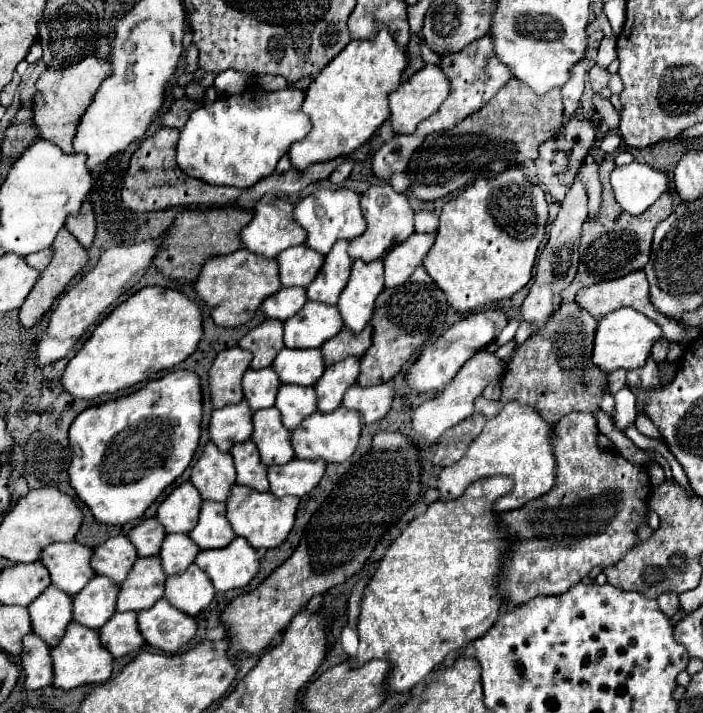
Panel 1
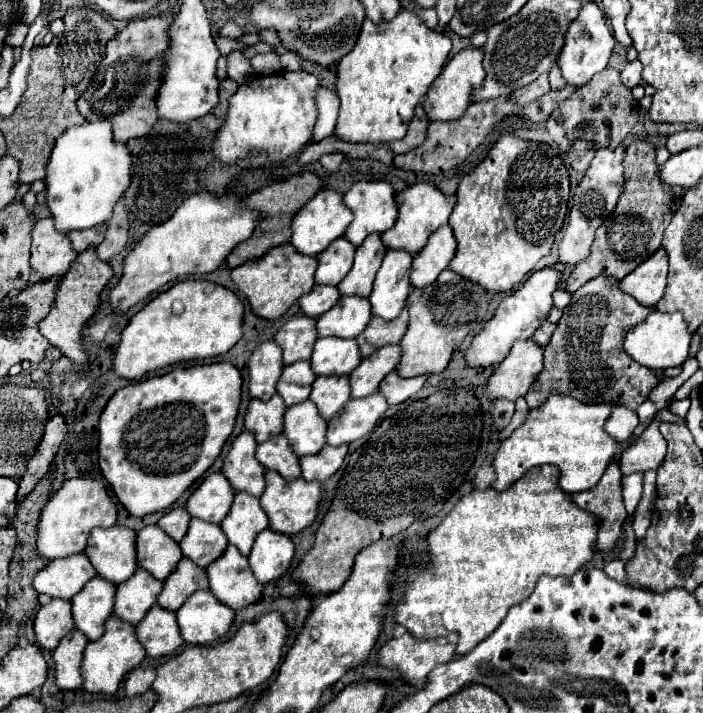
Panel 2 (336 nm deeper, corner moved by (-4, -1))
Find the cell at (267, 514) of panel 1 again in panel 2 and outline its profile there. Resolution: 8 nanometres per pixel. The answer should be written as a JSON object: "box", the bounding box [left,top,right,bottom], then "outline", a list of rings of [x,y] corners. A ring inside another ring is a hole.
{"box":[259,471,321,535],"outline":[[[267,471],[265,473],[265,491],[259,497],[263,511],[269,517],[269,529],[275,533],[283,533],[283,535],[293,535],[299,533],[301,529],[309,527],[317,515],[317,505],[321,501],[321,483],[305,483],[301,477],[295,481],[295,491],[293,491],[293,483],[285,483],[285,479],[281,479],[277,475],[277,471]]]}

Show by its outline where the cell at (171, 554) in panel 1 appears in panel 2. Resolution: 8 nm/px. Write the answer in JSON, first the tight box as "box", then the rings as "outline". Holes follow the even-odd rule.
{"box":[179,519,225,569],"outline":[[[191,519],[189,531],[179,543],[185,557],[189,557],[197,567],[205,569],[213,559],[221,557],[225,551],[225,535],[221,535],[221,527],[215,523],[205,523],[201,519]]]}

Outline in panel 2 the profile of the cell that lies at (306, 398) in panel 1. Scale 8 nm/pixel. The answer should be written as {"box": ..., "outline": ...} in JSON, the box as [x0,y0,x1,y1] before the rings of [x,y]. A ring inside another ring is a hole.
{"box":[309,375,349,419],"outline":[[[347,375],[317,377],[309,399],[317,405],[319,415],[323,419],[331,419],[349,401],[349,377]]]}

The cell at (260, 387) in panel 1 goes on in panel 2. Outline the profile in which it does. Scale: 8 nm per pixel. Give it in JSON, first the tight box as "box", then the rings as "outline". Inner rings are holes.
{"box":[277,361,317,407],"outline":[[[297,361],[293,365],[287,365],[277,381],[277,393],[283,397],[287,407],[303,403],[309,397],[315,377],[317,375],[313,375],[309,361]]]}

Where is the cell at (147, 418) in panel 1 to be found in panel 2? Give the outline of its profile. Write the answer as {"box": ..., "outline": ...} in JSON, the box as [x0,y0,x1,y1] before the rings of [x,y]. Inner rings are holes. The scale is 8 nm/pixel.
{"box":[99,363,243,517],"outline":[[[211,363],[187,369],[179,367],[161,377],[133,383],[119,389],[109,399],[99,419],[99,467],[129,515],[145,517],[167,509],[213,465],[233,431],[241,399],[241,383],[243,379],[235,365]]]}

